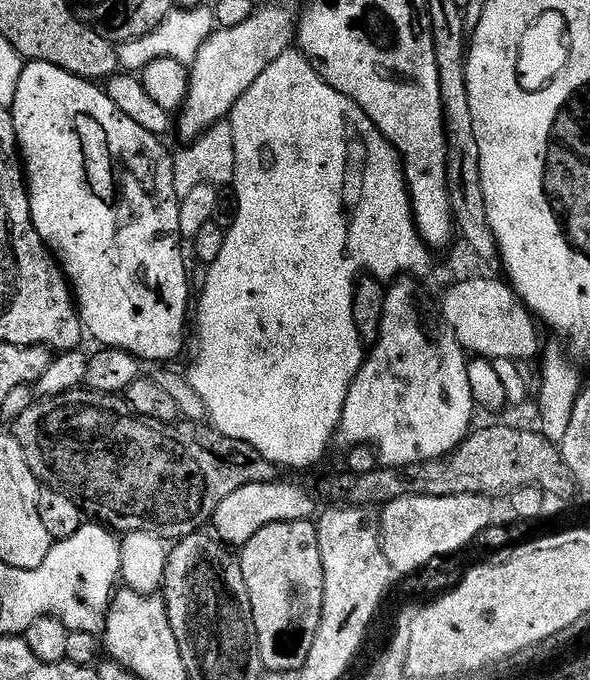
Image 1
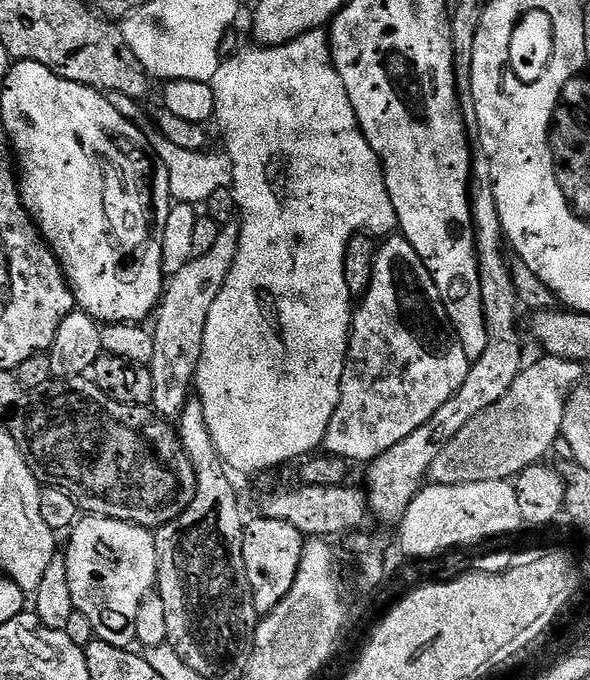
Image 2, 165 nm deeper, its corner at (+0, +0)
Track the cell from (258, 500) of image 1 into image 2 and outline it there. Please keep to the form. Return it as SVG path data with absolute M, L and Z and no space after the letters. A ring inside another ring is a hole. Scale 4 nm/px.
M403 234L389 235L376 249L374 274L368 292L355 305L352 314L352 333L348 336L348 356L344 360L344 369L342 370L340 397L338 398L338 406L330 418L330 426L326 426L323 451L329 456L340 456L349 462L377 460L382 454L386 454L386 450L390 450L390 446L402 442L402 438L410 438L410 434L414 434L414 430L418 430L418 426L426 426L426 422L430 422L430 418L434 418L434 413L445 402L450 402L452 395L461 388L462 382L466 382L469 367L470 362L466 358L466 350L462 350L462 342L458 342L456 328L450 322L450 314L446 314L446 306L438 294L438 286L434 286L434 278L430 278L430 270L424 265L422 258L418 258L418 250L414 250L414 246L410 246L410 242Z

